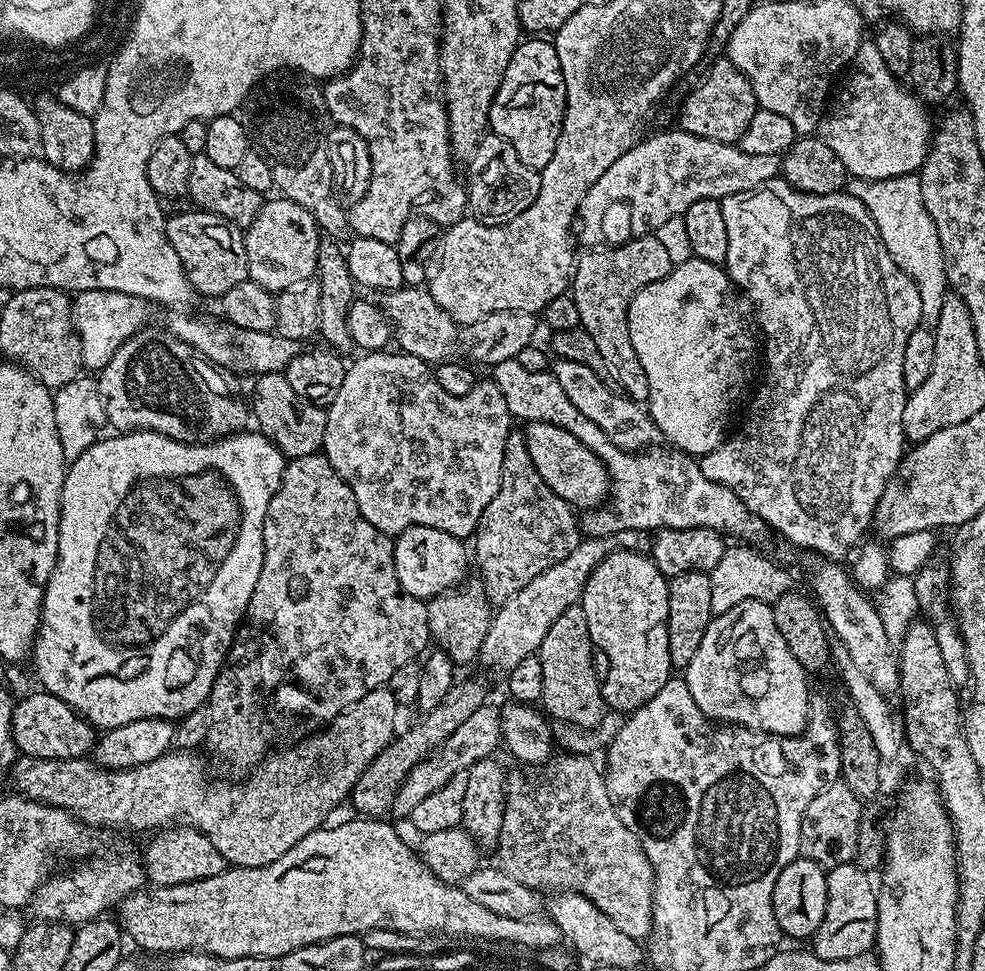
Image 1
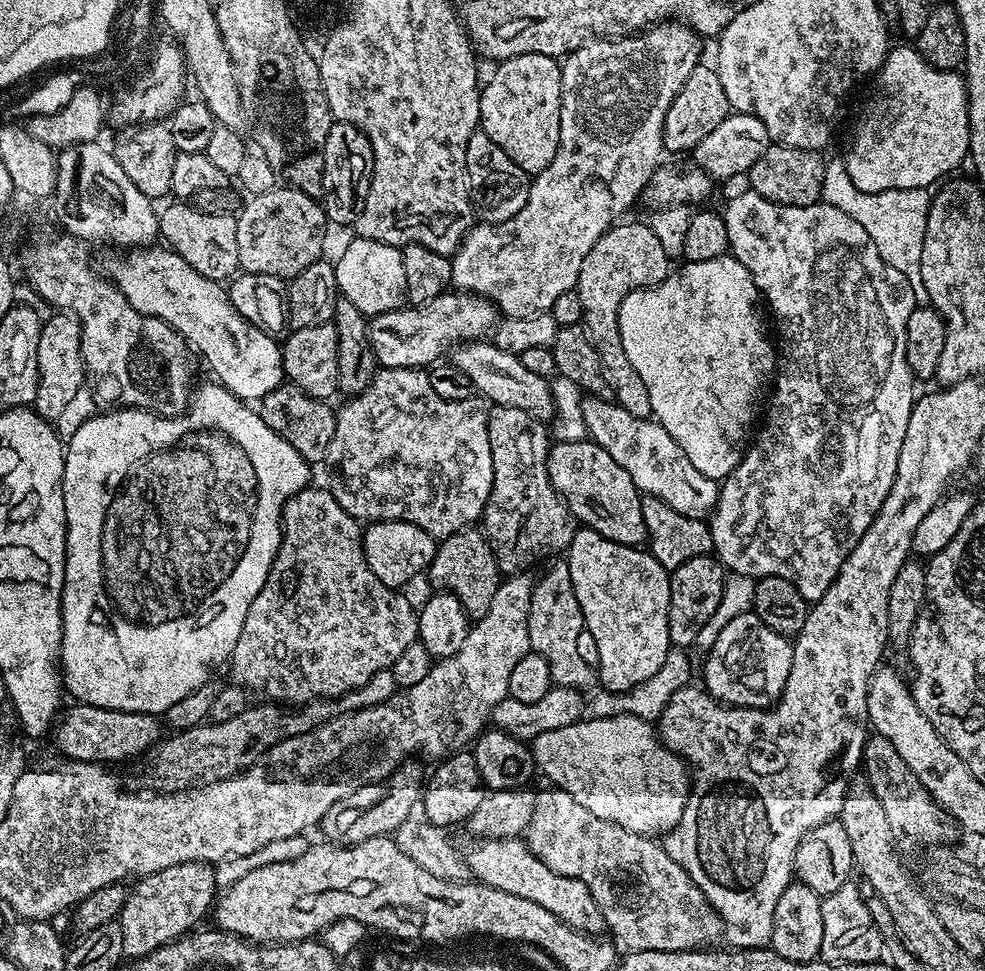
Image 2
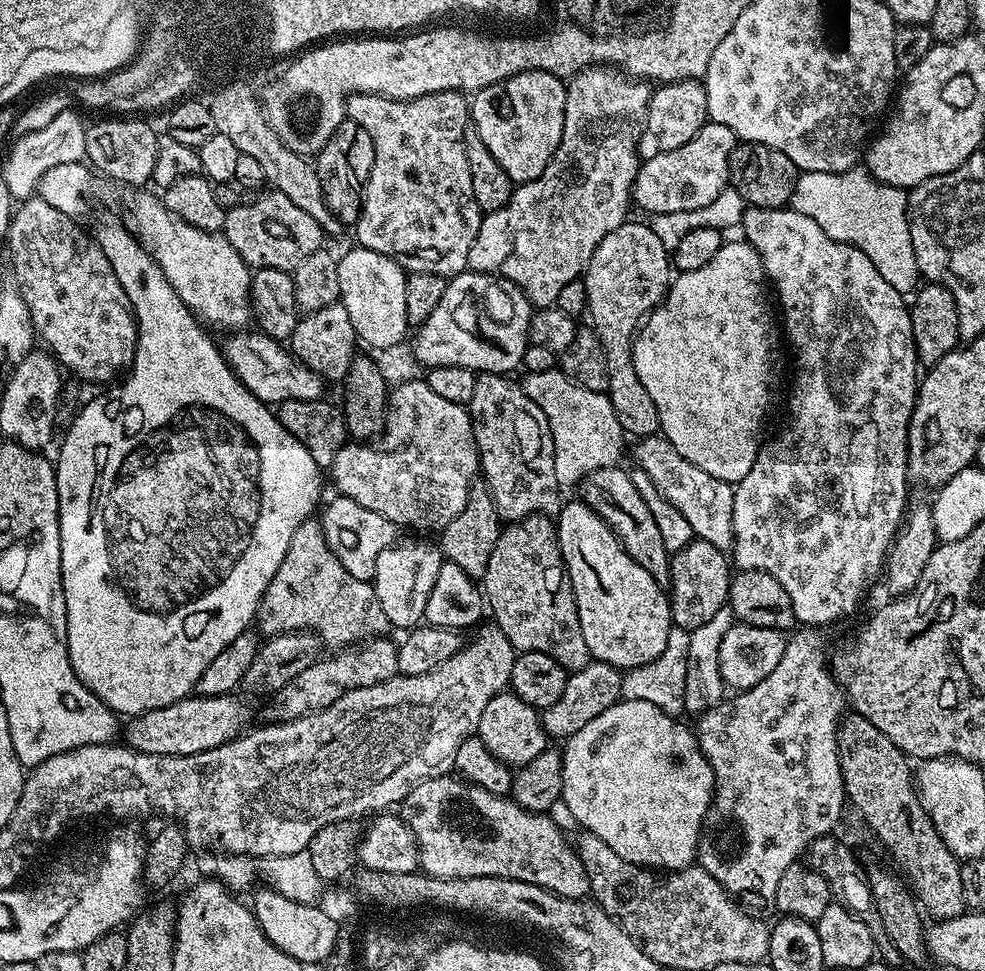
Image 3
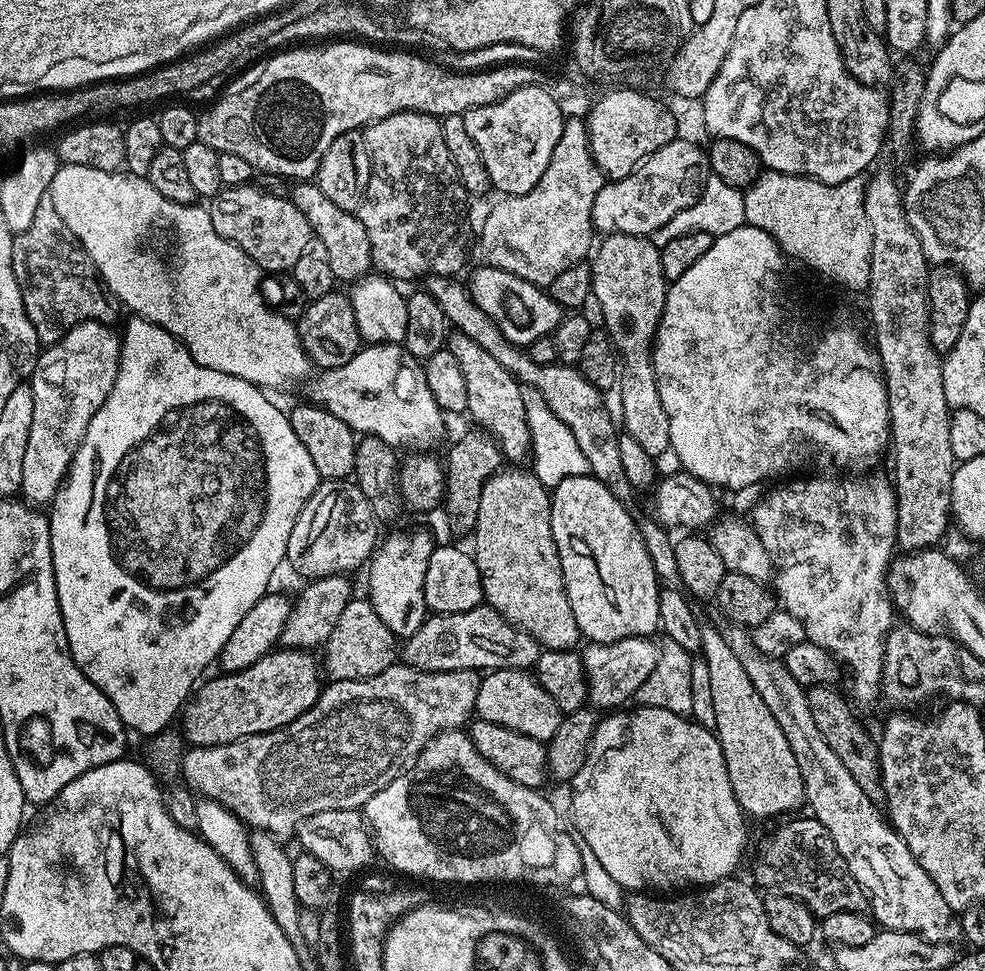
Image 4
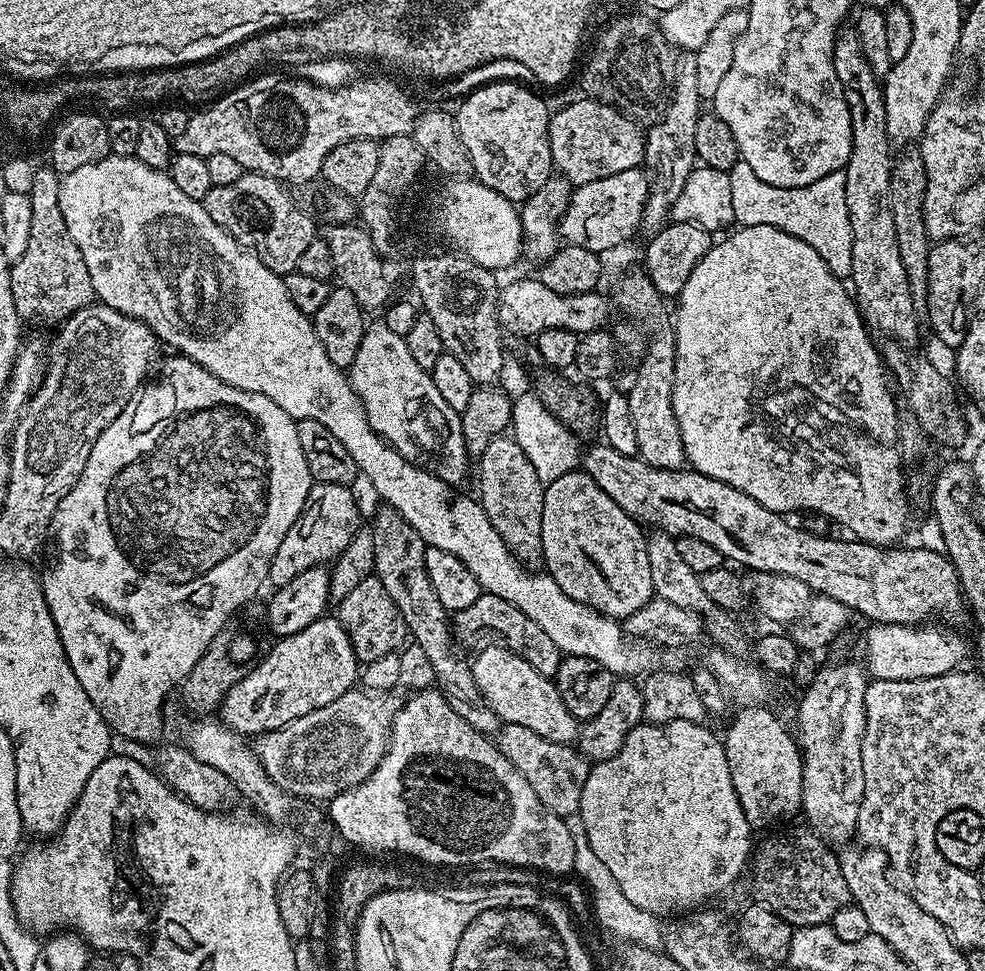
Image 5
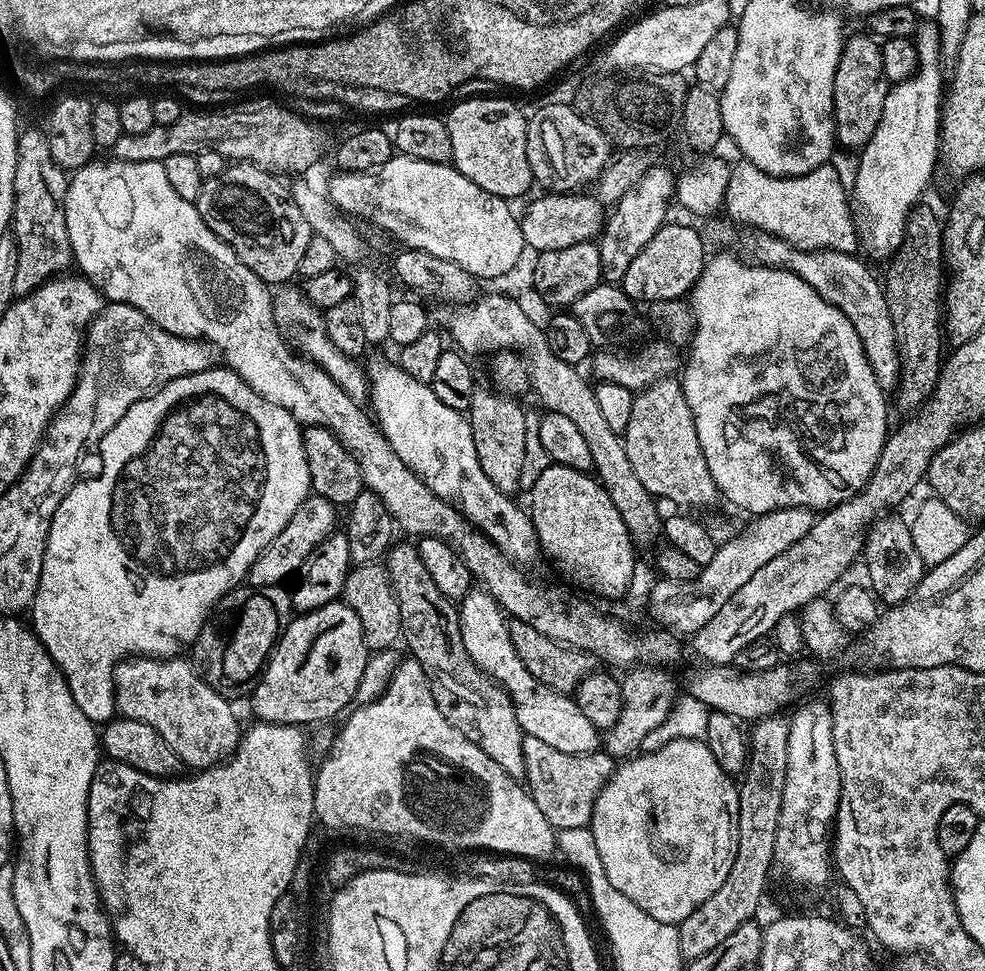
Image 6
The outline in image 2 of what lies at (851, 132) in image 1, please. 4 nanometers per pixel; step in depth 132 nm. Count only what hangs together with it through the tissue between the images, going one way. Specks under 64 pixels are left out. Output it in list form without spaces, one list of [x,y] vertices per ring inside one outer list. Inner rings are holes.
[[[892,46],[874,81],[876,85],[872,88],[872,97],[864,104],[864,113],[856,124],[856,133],[848,144],[848,153],[842,156],[850,182],[854,182],[858,190],[885,192],[895,188],[931,189],[952,174],[947,172],[954,171],[963,160],[965,163],[969,159],[968,85],[959,71],[947,72],[930,66],[930,62],[923,60],[915,47]]]

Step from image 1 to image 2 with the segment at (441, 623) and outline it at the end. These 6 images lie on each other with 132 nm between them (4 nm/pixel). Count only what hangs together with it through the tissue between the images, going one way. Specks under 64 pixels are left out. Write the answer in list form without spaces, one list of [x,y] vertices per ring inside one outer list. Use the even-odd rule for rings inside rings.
[[[476,526],[464,528],[453,536],[443,537],[436,545],[436,553],[431,566],[426,570],[426,576],[432,579],[433,589],[453,592],[473,621],[481,620],[486,610],[490,610],[490,602],[502,579],[492,543]]]

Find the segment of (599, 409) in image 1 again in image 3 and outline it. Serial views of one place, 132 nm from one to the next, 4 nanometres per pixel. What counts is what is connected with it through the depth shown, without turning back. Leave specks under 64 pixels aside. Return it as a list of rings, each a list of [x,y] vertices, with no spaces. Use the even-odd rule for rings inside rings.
[[[663,435],[645,436],[635,441],[636,449],[632,456],[635,467],[650,474],[650,482],[662,490],[662,494],[679,510],[682,518],[690,522],[695,539],[710,542],[710,546],[731,549],[734,538],[734,488],[724,480],[714,478],[714,474],[706,474],[706,470],[698,470],[694,462],[686,462],[678,450],[665,440]]]

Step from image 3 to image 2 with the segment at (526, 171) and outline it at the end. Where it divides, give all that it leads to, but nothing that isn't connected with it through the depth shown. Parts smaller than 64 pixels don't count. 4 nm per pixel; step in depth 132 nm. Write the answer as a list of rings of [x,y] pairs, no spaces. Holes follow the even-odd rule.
[[[518,54],[495,65],[496,73],[483,85],[480,94],[479,127],[522,170],[535,174],[554,162],[560,141],[560,69],[546,54]]]

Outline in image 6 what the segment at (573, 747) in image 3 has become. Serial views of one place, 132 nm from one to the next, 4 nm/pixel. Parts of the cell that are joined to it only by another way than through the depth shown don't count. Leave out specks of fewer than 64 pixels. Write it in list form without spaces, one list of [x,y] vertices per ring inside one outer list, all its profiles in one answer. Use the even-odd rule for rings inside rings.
[[[703,739],[670,741],[656,752],[625,759],[598,794],[590,825],[606,878],[634,906],[642,906],[650,918],[658,918],[663,924],[680,925],[726,882],[726,874],[734,866],[739,797],[737,781],[718,766]]]

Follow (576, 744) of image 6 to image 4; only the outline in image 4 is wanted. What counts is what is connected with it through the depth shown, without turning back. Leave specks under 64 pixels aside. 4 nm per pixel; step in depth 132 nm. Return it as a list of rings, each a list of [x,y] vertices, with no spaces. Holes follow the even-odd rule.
[[[493,668],[481,679],[478,686],[475,715],[486,722],[494,722],[498,726],[516,730],[518,734],[526,734],[530,738],[547,742],[550,738],[554,738],[554,730],[558,730],[562,713],[558,710],[558,706],[554,706],[554,698],[550,698],[550,694],[542,690],[542,686],[531,671],[523,668]]]

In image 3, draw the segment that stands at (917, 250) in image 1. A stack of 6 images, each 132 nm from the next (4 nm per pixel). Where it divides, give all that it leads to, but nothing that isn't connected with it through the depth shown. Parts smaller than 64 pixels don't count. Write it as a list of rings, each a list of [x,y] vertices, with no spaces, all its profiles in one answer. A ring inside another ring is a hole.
[[[855,166],[845,172],[800,172],[790,204],[796,211],[814,218],[830,238],[862,250],[894,290],[902,294],[917,291],[916,280],[919,281],[921,275],[910,242],[908,192],[905,189],[878,183],[864,166]]]

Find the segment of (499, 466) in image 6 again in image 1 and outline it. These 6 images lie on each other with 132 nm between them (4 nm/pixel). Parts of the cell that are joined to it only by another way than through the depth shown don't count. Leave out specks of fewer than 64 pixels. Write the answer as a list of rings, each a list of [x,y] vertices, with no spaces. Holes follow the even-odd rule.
[[[579,606],[568,608],[554,620],[554,626],[546,630],[546,638],[540,643],[542,662],[542,708],[552,720],[568,720],[574,726],[594,728],[606,713],[604,695],[600,692],[601,677],[596,676],[596,664],[592,661],[594,645],[590,638],[590,626],[586,626],[586,614]]]

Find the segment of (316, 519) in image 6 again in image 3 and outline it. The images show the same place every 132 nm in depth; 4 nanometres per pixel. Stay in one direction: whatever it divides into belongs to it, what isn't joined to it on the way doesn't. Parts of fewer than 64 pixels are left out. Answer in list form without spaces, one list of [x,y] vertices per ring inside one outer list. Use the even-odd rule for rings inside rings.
[[[339,494],[333,495],[333,500],[328,505],[325,503],[324,517],[319,517],[318,523],[324,530],[324,537],[330,546],[330,550],[354,574],[354,578],[371,581],[375,570],[375,562],[379,554],[388,547],[395,545],[398,540],[398,526],[382,514],[374,514],[374,510],[366,510],[366,506],[358,506],[350,498]]]

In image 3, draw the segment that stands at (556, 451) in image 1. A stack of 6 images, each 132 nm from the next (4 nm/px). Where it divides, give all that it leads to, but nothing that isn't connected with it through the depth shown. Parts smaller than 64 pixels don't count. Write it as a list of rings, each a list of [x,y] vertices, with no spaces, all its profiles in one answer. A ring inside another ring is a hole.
[[[613,466],[594,470],[579,485],[579,495],[585,504],[604,519],[606,526],[610,526],[610,530],[620,539],[621,546],[628,551],[630,558],[634,558],[638,566],[647,570],[654,582],[661,586],[671,585],[672,562],[665,544],[662,543],[662,533],[654,523],[654,514],[650,514],[646,502],[642,502],[642,494],[638,494],[631,475],[622,469],[623,467]]]

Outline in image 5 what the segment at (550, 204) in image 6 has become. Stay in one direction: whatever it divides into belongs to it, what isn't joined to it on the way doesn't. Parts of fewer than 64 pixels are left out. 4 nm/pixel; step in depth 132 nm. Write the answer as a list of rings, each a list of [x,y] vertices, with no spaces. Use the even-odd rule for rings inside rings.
[[[643,167],[622,170],[618,174],[610,174],[601,180],[579,185],[571,193],[568,209],[565,210],[563,218],[560,219],[558,227],[561,237],[574,246],[582,246],[591,252],[607,254],[611,248],[626,243],[636,231],[641,230],[644,223],[644,204],[648,200],[649,187],[650,180]]]

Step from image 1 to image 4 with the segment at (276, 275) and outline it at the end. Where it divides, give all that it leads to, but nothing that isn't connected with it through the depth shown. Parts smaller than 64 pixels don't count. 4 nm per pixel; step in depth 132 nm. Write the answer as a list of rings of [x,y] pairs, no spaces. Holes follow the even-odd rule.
[[[256,187],[224,188],[215,196],[210,204],[214,230],[231,244],[237,244],[265,273],[288,272],[314,238],[312,230],[291,199],[283,200]]]

